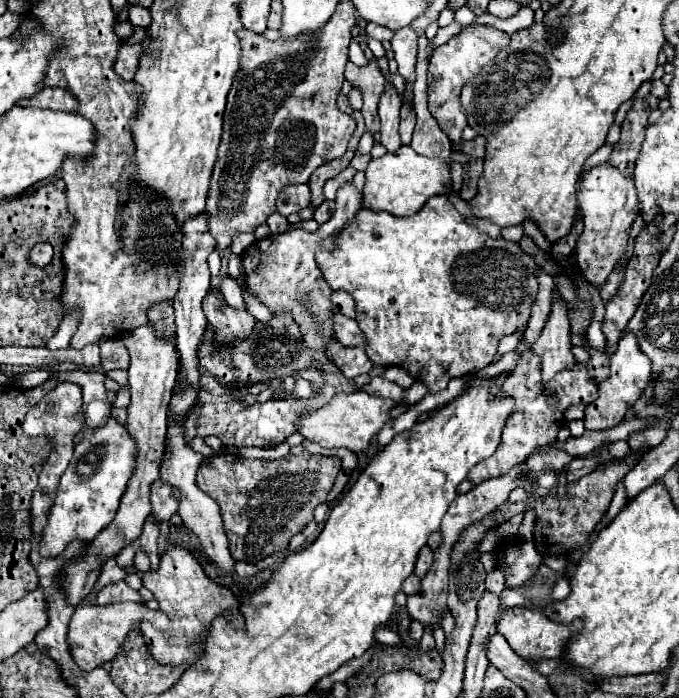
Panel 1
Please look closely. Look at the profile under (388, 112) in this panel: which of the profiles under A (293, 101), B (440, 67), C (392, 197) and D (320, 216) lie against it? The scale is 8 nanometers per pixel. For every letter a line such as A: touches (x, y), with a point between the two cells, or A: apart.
A: apart
B: apart
C: touches (395, 150)
D: apart

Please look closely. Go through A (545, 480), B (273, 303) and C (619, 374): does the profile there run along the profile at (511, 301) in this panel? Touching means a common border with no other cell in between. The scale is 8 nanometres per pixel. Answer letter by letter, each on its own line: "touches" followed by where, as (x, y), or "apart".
A: apart
B: touches (320, 246)
C: apart

